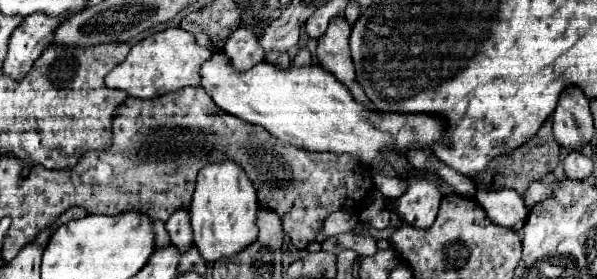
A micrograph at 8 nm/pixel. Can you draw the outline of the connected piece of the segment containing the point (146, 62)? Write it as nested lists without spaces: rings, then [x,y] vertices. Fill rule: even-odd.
[[[166,28],[132,44],[126,60],[106,76],[106,86],[124,90],[134,98],[156,98],[166,92],[176,92],[184,86],[198,86],[202,82],[200,66],[210,60],[210,56],[212,52],[198,46],[190,32],[182,28]]]

